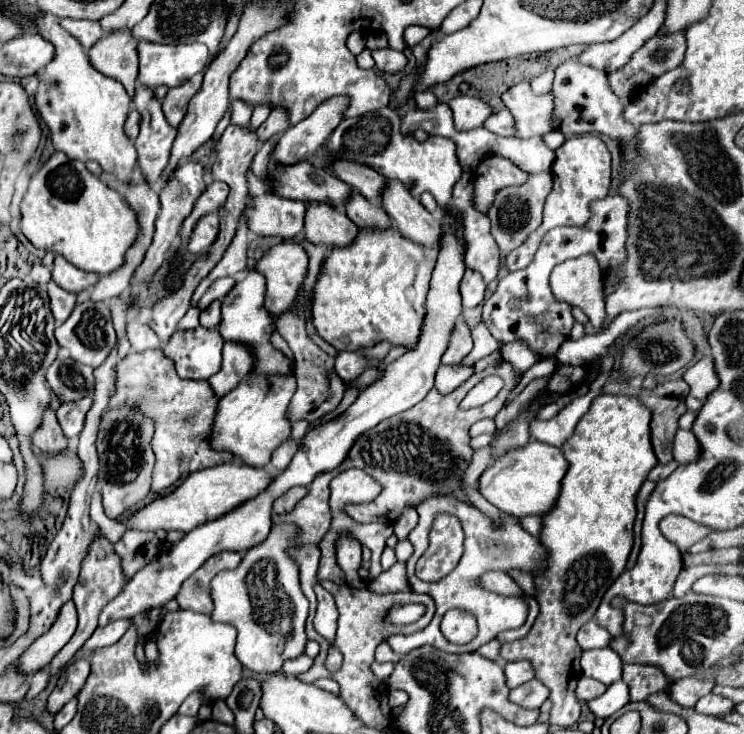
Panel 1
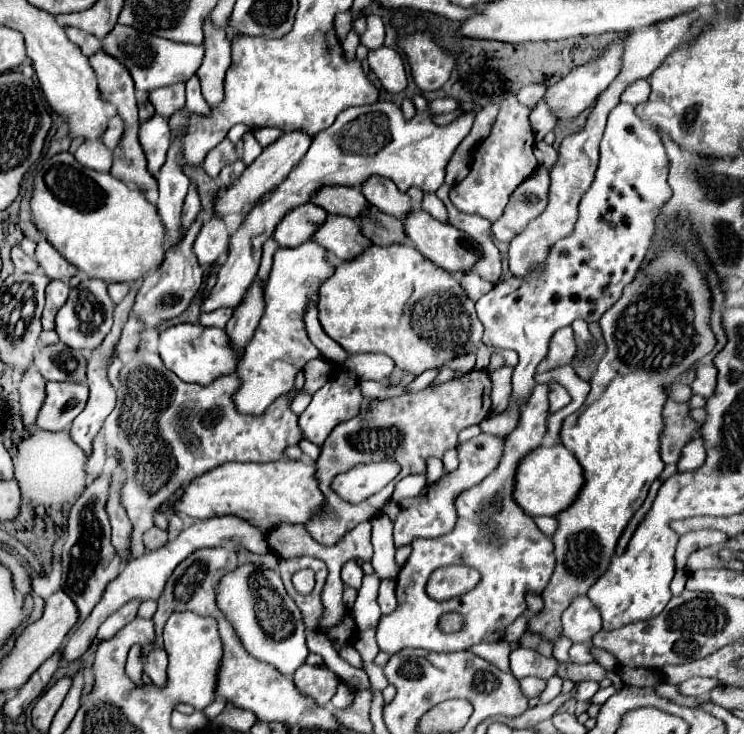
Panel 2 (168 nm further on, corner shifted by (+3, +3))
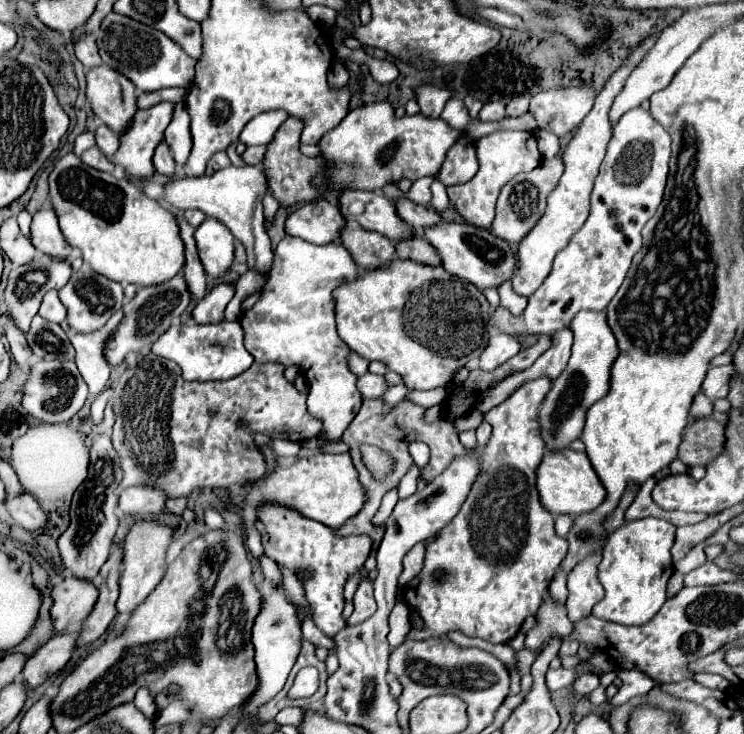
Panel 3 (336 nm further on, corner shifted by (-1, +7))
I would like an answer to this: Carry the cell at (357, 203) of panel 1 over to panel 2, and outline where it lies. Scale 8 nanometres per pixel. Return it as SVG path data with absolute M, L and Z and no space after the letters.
M375 206L367 208L367 212L363 212L361 232L365 236L369 236L369 240L377 246L405 244L405 240L407 240L403 222L393 216L385 216L383 212L375 210Z

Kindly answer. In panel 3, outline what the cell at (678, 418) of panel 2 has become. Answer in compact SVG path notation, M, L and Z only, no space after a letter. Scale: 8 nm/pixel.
M689 416L689 426L683 432L677 458L687 466L707 466L723 450L723 430L725 424L713 418Z

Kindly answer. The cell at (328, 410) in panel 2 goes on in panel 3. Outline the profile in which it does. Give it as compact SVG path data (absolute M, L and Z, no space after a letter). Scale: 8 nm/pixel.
M285 236L275 248L275 262L263 288L263 298L243 314L243 320L239 320L245 332L245 348L255 358L255 362L277 362L283 366L299 366L303 370L309 382L309 412L323 422L323 434L331 442L341 438L353 416L357 416L363 402L356 386L357 376L347 368L349 346L337 334L331 296L341 282L355 280L357 274L357 264L339 242L317 246L301 238Z

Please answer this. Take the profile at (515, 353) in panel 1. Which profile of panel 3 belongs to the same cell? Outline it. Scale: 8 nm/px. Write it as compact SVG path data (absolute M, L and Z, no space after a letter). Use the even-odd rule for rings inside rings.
M537 378L537 380L525 382L525 384L523 384L521 388L517 388L517 390L515 390L515 392L513 392L513 394L511 394L503 404L499 404L499 406L491 408L489 412L485 412L485 420L493 426L491 440L489 440L489 444L487 444L485 450L483 450L485 472L479 474L479 478L477 478L477 482L473 484L473 488L471 488L471 492L469 492L465 504L463 504L463 508L459 510L459 514L457 514L457 516L447 524L447 528L443 528L443 530L439 532L439 536L437 536L433 542L427 544L425 560L423 560L423 568L421 568L421 572L417 574L415 580L411 580L411 582L403 588L403 596L405 596L405 602L407 602L409 610L415 612L415 614L423 620L423 628L415 628L415 626L411 628L411 632L407 634L409 640L441 638L441 636L445 636L445 634L457 630L457 632L463 632L463 634L469 636L469 638L477 636L477 638L489 640L489 642L493 642L493 644L509 642L509 640L519 632L523 620L525 620L527 616L537 614L537 610L541 608L543 598L549 594L549 584L551 584L551 580L553 580L553 576L555 576L555 572L557 572L561 560L563 560L565 554L567 554L567 540L561 538L561 536L557 536L557 532L555 532L555 528L553 528L553 516L551 516L551 514L541 506L541 502L539 502L539 494L537 494L537 488L535 488L535 470L537 470L537 466L539 466L539 462L541 462L541 458L543 458L543 454L545 454L545 444L543 444L541 432L539 432L539 418L537 418L537 416L539 416L539 404L543 404L543 400L545 400L545 396L547 396L549 390L551 390L551 382L549 382L549 378ZM473 534L479 534L479 550L475 548ZM435 570L445 570L445 572L447 572L447 578L441 580L441 582L437 582L437 580L433 578L433 572L435 572Z

